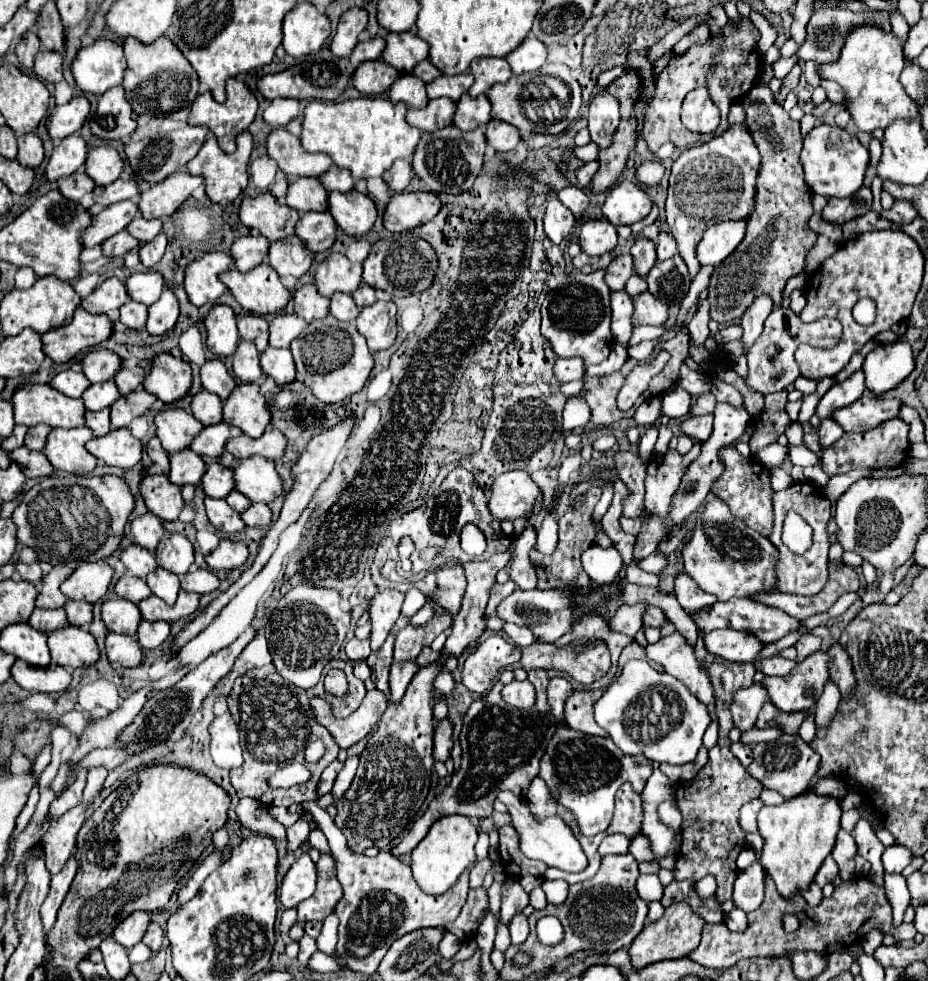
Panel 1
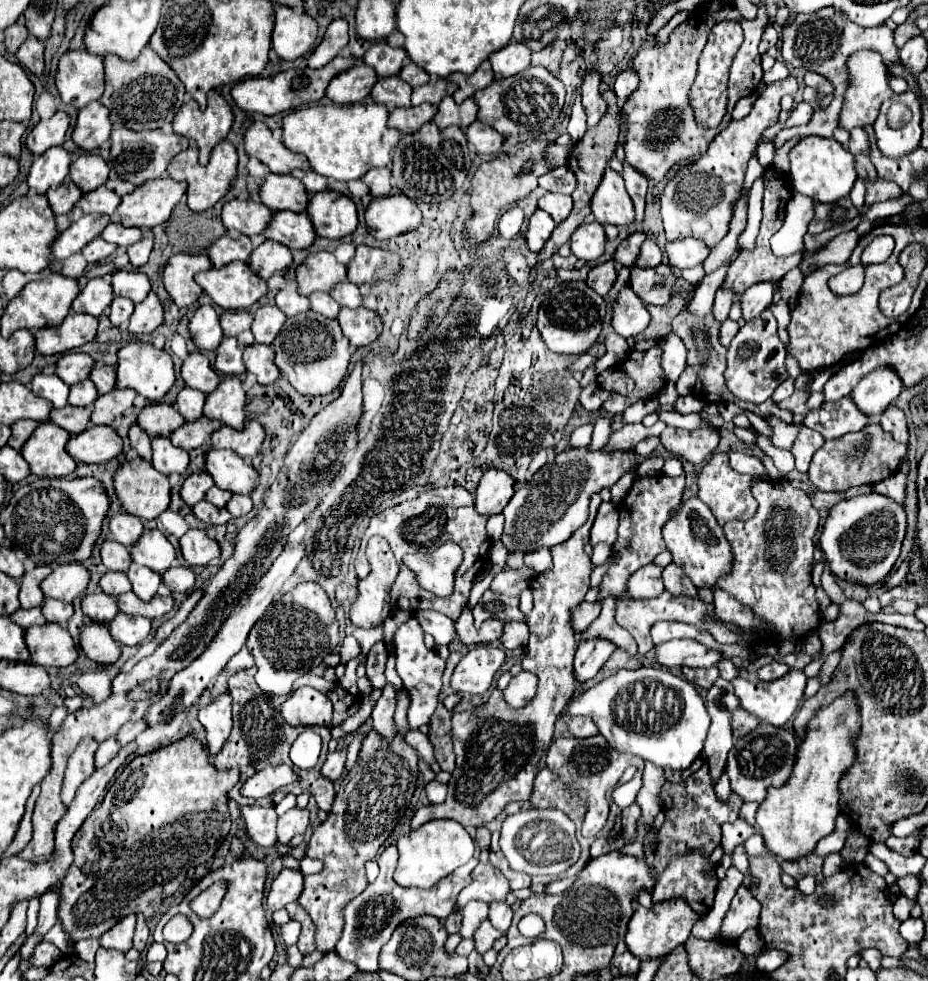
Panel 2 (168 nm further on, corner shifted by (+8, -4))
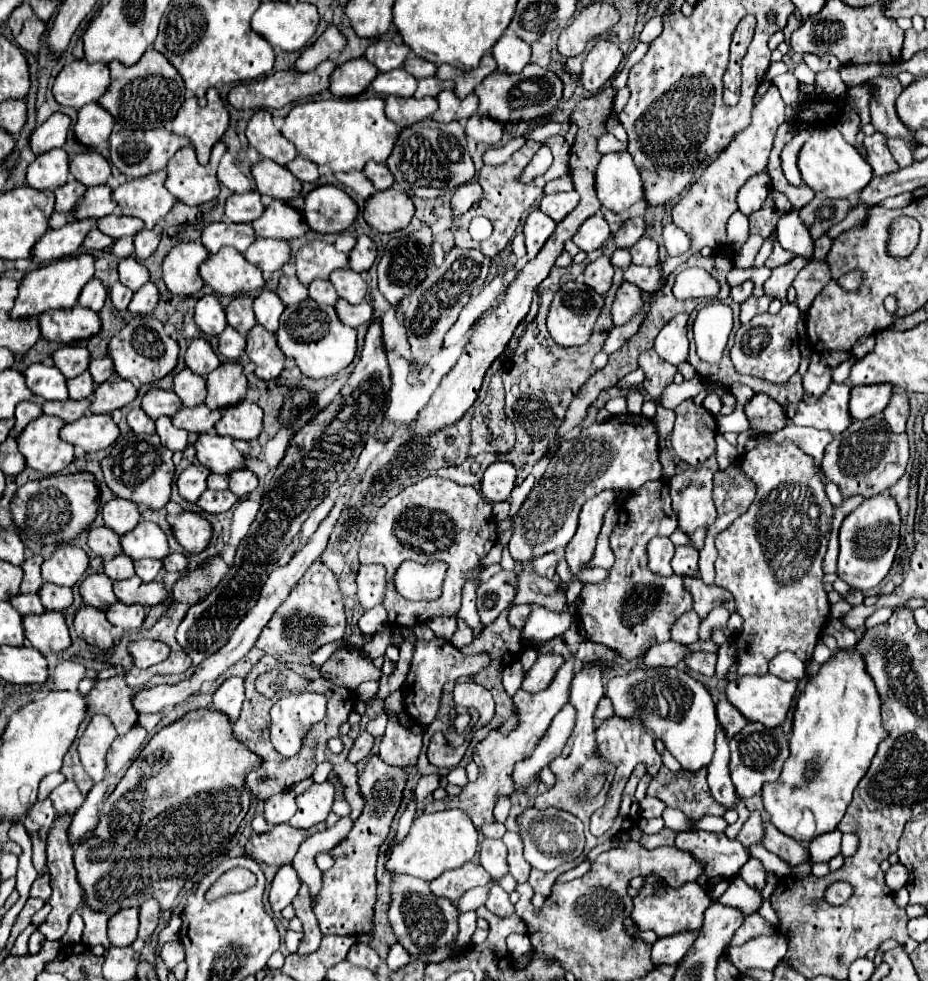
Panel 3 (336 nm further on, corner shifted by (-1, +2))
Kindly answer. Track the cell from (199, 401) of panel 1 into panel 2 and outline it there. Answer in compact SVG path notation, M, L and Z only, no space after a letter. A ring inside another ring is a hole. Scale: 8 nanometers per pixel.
M184 387L178 397L178 411L182 413L182 417L186 421L198 421L202 417L202 409L204 409L204 403L206 403L206 395L196 391L196 389L190 389L190 387Z

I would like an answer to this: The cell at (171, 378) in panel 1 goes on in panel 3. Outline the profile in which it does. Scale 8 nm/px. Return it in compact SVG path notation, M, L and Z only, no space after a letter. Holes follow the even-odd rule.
M135 315L129 323L121 327L121 331L109 341L107 355L113 359L115 373L121 379L139 379L141 383L151 383L165 377L177 365L179 345L163 331L163 323L151 315Z

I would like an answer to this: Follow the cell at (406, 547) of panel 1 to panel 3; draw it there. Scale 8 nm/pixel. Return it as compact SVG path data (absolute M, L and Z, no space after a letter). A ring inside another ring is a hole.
M361 565L355 581L357 581L357 597L363 609L371 609L383 603L385 571L381 569L381 565Z

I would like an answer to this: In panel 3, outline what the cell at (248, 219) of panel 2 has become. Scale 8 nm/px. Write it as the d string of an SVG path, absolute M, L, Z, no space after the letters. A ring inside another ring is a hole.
M257 191L241 195L233 193L225 201L225 215L233 223L251 223L255 217L259 217L259 213L263 213L263 205Z

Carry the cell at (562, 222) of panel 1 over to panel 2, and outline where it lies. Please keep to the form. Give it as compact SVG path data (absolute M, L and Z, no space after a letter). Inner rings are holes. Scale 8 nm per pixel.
M536 209L534 215L530 217L530 223L528 223L528 235L526 235L526 241L528 241L530 251L540 253L542 247L546 245L546 241L550 239L550 235L552 235L554 229L556 229L554 219L552 219L546 211Z

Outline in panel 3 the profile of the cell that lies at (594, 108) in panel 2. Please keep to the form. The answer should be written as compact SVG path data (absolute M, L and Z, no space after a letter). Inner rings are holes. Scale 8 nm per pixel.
M599 39L591 47L591 51L587 53L587 57L583 61L581 85L587 91L597 93L613 77L621 59L623 59L623 53L621 53L619 45L615 45L611 41L605 41L605 39Z

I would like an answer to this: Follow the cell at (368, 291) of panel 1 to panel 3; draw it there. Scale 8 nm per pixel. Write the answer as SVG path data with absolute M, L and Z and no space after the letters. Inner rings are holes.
M349 267L333 271L331 277L329 277L329 281L333 283L337 295L339 295L341 299L349 301L351 305L357 305L357 303L361 303L361 301L365 299L367 283L365 283L365 279L363 279L359 273L351 271Z

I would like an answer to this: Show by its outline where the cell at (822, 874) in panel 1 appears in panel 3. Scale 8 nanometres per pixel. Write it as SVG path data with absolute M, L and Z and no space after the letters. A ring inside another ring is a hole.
M769 819L763 821L763 829L765 829L765 835L763 835L763 839L761 839L761 845L763 845L767 851L771 851L771 853L775 853L777 857L781 857L787 865L795 867L795 865L799 865L799 863L803 863L803 861L809 861L807 849L801 847L795 839L779 833L779 829L775 829L775 825L771 825Z

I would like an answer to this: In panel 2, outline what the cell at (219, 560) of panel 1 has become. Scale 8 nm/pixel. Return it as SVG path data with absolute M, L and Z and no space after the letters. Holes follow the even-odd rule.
M190 529L184 537L180 537L180 549L184 559L190 565L208 565L212 559L220 557L220 545L218 541L210 539L206 531Z

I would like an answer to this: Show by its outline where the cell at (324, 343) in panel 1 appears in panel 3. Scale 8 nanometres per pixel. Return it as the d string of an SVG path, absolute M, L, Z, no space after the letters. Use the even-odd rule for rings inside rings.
M311 299L285 307L277 329L277 345L285 353L285 357L293 357L301 373L313 379L331 377L337 371L345 369L357 353L357 335L355 329L343 325L329 305L319 305Z

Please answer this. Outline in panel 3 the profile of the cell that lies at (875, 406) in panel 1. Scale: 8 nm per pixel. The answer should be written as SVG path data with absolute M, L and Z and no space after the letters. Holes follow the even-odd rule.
M831 383L829 389L813 401L801 399L799 403L791 405L791 421L795 425L805 425L805 427L815 427L823 431L831 431L833 435L843 433L851 425L851 415L849 415L849 385L837 385Z

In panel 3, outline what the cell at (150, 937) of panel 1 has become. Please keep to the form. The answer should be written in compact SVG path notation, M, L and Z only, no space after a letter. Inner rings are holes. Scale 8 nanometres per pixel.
M147 899L143 905L141 905L141 913L139 913L139 937L141 939L149 939L153 935L153 931L157 929L159 925L159 917L161 917L161 909L159 909L159 903L157 899Z

